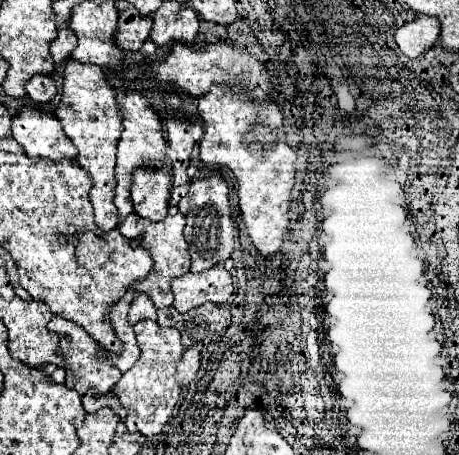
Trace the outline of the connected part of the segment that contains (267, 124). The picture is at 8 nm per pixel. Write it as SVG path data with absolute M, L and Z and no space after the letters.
M211 87L207 95L199 99L199 121L203 123L203 139L199 143L199 159L215 169L217 165L233 171L239 183L239 207L249 231L251 243L257 247L261 257L269 259L279 253L283 235L289 229L289 205L291 189L297 175L297 155L287 145L283 133L283 115L277 103L261 107L249 97L263 97L261 89L245 93L243 87Z

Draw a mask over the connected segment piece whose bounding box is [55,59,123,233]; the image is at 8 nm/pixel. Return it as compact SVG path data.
M69 59L63 75L63 95L55 109L57 119L63 125L65 135L73 141L73 145L79 149L77 163L93 177L93 187L89 193L89 201L95 209L95 225L101 231L111 231L117 227L117 207L113 203L115 197L115 153L117 153L117 141L123 131L123 115L119 109L119 103L115 99L115 89L105 77L103 69L99 65L85 65L79 61Z

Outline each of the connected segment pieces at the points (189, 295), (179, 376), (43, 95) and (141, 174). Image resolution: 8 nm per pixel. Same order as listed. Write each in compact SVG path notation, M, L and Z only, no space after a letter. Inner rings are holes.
M219 263L205 273L187 273L171 281L173 287L173 307L179 313L187 313L193 307L201 307L205 303L223 305L233 291L231 285L231 263Z
M189 347L179 365L177 365L177 371L175 371L175 379L181 387L187 387L195 377L197 377L197 371L199 371L199 365L201 365L201 355L199 355L199 349L197 347Z
M33 75L27 85L27 95L35 101L35 103L51 103L55 93L57 93L57 87L55 87L55 81L47 75Z
M149 169L133 171L131 199L135 213L151 221L161 221L169 211L171 185L169 173L151 173Z

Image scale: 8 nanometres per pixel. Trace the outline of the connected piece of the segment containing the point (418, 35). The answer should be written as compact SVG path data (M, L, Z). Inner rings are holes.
M417 15L413 21L401 25L395 33L397 47L403 55L415 59L423 55L437 43L439 37L439 21L435 17Z

